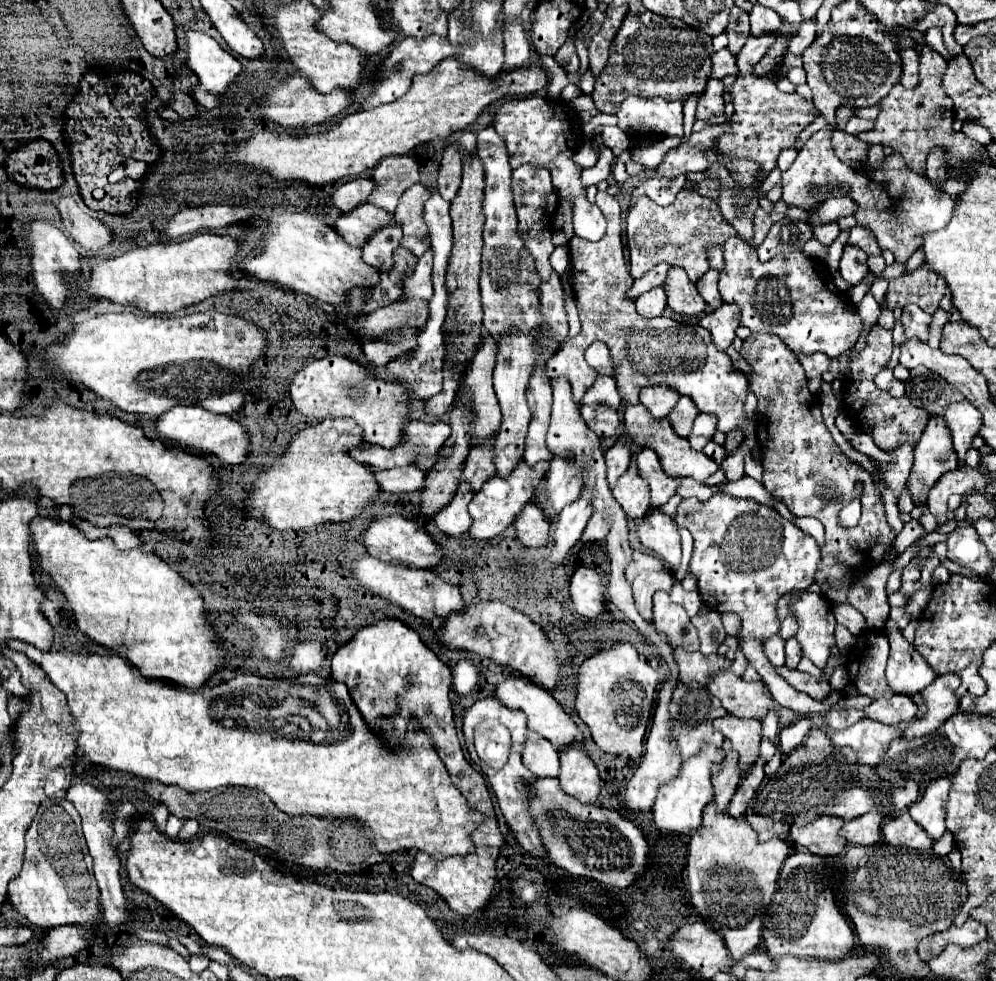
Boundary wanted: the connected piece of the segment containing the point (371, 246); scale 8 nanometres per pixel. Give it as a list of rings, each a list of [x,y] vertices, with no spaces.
[[[399,226],[377,228],[361,248],[363,260],[367,264],[375,266],[377,270],[383,270],[383,266],[387,266],[387,262],[391,262],[391,254],[399,246],[399,240],[401,240],[401,228]]]

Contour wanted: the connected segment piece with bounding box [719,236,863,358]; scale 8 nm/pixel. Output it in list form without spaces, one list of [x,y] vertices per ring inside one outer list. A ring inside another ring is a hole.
[[[737,236],[725,242],[725,268],[719,280],[723,302],[741,308],[741,326],[751,332],[765,330],[779,336],[795,354],[823,352],[829,358],[837,358],[857,342],[863,330],[861,318],[851,312],[851,300],[843,292],[837,292],[835,284],[831,290],[829,282],[825,264],[801,252],[779,254],[761,264],[757,250],[749,244],[739,244]]]

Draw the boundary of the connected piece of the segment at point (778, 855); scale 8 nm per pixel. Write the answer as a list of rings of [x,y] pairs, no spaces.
[[[715,804],[703,812],[703,826],[699,834],[691,834],[689,842],[689,892],[691,902],[705,922],[723,936],[729,952],[735,958],[751,954],[761,942],[761,910],[771,902],[777,888],[779,870],[789,856],[787,842],[771,838],[761,846],[755,830],[747,820],[735,820],[719,814]]]

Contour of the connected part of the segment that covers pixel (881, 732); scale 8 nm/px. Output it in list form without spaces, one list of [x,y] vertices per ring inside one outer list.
[[[859,720],[849,728],[833,730],[831,742],[837,748],[851,748],[857,754],[857,762],[861,764],[879,764],[883,752],[887,750],[889,742],[893,738],[899,738],[899,730],[903,730],[907,724],[899,726],[887,726],[875,720]]]

